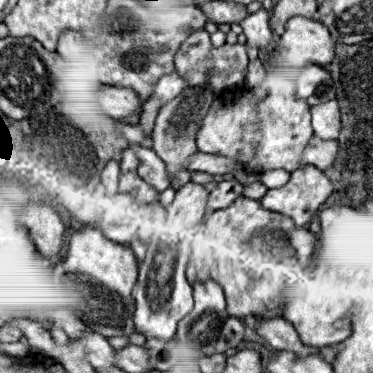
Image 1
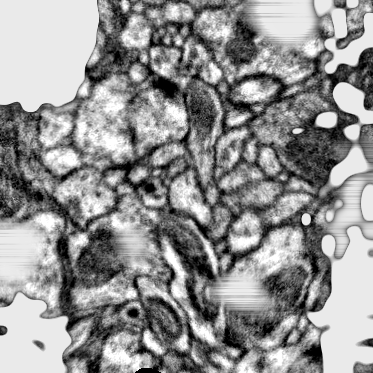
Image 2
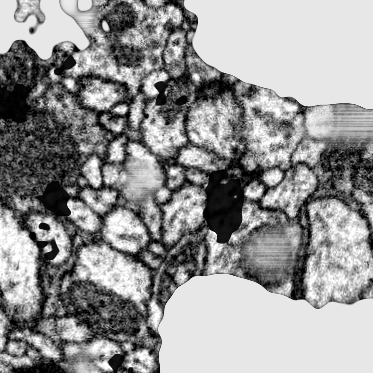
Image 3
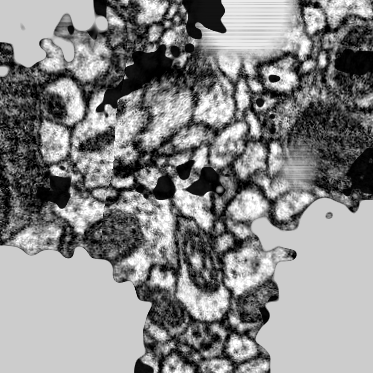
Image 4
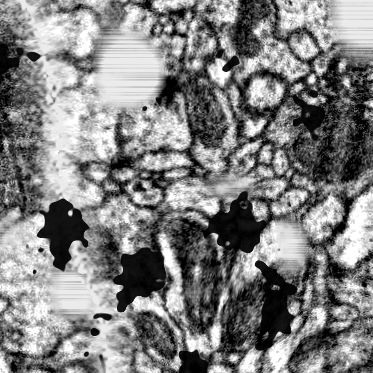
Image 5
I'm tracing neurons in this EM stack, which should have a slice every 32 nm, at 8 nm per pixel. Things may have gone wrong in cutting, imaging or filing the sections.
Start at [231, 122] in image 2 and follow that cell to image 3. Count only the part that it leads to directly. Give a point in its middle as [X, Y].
[117, 126]

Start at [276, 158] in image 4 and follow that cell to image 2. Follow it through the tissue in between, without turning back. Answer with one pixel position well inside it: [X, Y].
[270, 164]

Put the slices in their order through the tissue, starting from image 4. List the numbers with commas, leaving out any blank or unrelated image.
4, 3, 1, 5, 2

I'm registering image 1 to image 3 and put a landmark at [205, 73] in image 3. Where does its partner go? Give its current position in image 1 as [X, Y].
[227, 77]

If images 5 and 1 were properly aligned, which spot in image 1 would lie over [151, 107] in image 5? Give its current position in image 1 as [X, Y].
[240, 113]

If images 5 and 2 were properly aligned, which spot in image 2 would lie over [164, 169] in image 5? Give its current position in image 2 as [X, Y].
[170, 162]

